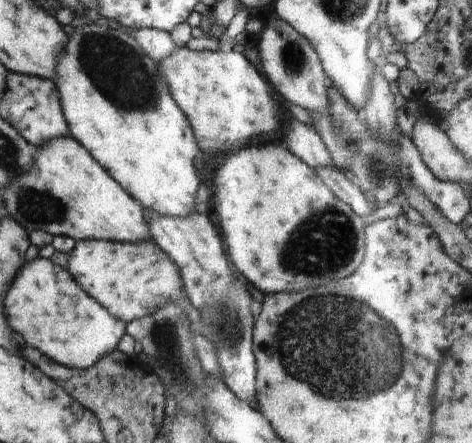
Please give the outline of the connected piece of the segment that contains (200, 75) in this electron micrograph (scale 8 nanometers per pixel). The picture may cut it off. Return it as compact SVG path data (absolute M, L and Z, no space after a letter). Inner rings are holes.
M177 47L158 62L158 72L177 106L187 117L204 154L209 148L211 154L225 156L247 145L261 144L257 143L261 136L269 136L279 128L279 110L285 113L283 102L279 98L275 100L271 94L271 84L245 58L241 48L226 53Z

